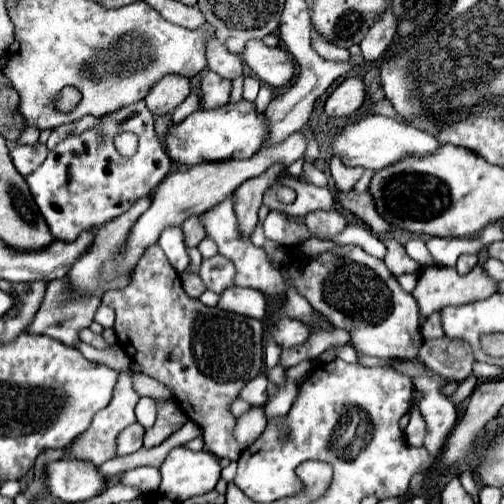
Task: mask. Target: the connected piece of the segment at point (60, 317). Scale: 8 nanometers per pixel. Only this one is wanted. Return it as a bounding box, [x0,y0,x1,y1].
[26,278,100,346]

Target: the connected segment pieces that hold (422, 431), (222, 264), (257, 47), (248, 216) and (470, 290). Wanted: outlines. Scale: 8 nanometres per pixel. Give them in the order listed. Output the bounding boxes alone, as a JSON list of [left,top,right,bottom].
[[404,390,426,446],[198,254,234,294],[240,40,296,88],[234,164,282,238],[414,264,498,318]]

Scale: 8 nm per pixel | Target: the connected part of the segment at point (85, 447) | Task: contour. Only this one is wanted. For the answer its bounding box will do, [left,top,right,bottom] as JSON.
[66,372,140,466]

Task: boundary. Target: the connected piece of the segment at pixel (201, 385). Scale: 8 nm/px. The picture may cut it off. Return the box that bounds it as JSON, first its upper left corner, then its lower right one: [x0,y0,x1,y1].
[102,244,264,460]

